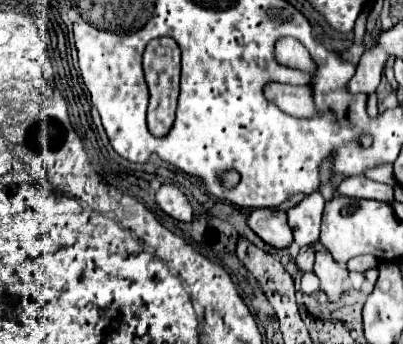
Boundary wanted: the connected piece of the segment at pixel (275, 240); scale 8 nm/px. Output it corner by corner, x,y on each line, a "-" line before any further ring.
252,209
248,215
250,229
272,247
288,247
292,243
292,229
286,223
286,213
280,209

